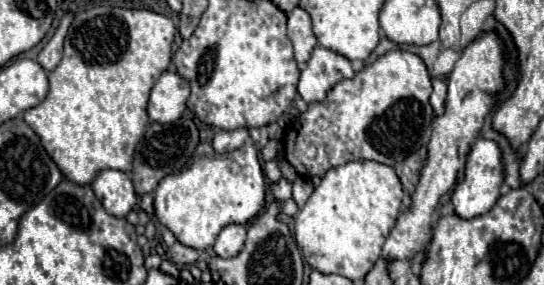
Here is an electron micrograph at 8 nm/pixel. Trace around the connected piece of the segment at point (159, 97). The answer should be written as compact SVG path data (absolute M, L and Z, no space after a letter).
M164 72L154 84L148 100L148 118L156 124L176 122L188 100L188 82L176 72Z

